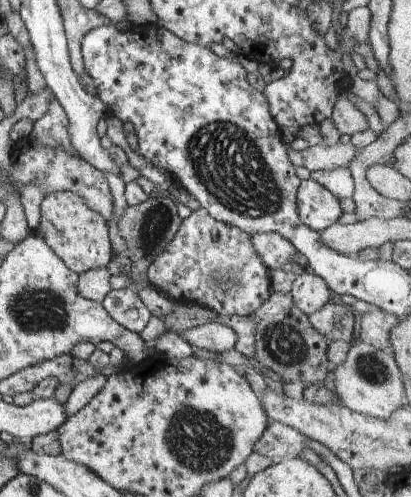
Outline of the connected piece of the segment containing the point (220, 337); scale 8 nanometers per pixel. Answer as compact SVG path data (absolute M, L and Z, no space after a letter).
M206 322L185 332L182 337L192 346L210 352L228 351L234 348L237 335L231 327Z

